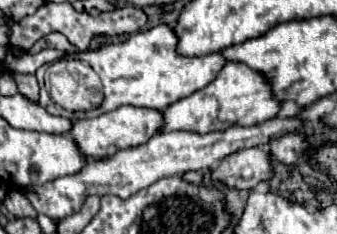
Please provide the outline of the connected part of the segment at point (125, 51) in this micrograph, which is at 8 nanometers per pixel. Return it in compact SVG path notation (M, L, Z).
M156 25L148 31L140 31L130 35L130 39L122 43L102 43L94 51L76 51L68 53L66 59L82 59L86 61L102 79L104 85L104 101L94 111L88 111L86 117L98 117L108 113L120 105L148 107L162 111L174 101L192 95L194 91L206 87L218 71L224 67L226 59L220 53L204 55L204 57L182 57L176 53L176 35L168 25Z

